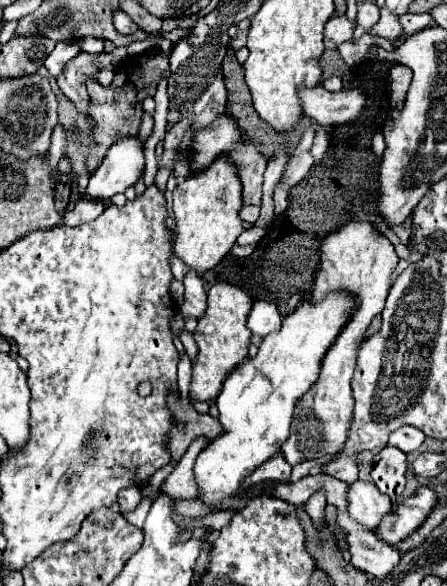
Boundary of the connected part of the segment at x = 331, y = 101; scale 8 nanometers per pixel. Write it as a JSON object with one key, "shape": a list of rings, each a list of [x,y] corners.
{"shape":[[[317,84],[315,88],[299,88],[297,92],[303,112],[321,126],[351,122],[365,106],[365,96],[359,90],[329,92],[323,84]]]}

